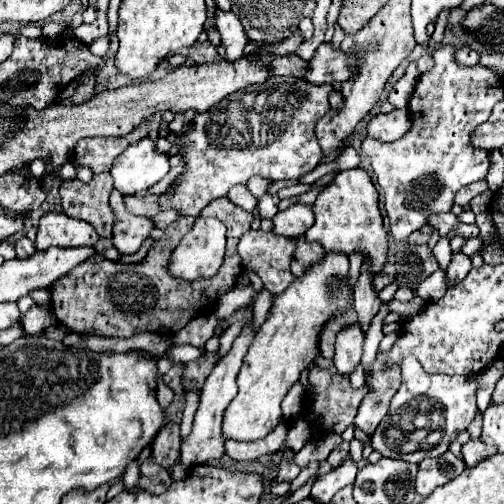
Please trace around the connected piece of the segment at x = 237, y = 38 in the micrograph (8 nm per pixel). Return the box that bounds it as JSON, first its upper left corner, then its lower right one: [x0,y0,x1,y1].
[216,12,250,62]

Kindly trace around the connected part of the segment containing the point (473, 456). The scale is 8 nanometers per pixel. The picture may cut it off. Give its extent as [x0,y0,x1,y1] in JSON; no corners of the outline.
[462,440,496,466]

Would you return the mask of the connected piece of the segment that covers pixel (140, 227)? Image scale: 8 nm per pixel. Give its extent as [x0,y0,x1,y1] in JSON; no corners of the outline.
[110,190,156,254]

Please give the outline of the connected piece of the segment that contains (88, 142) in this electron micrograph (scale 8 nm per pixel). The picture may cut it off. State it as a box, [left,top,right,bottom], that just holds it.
[74,118,160,174]

